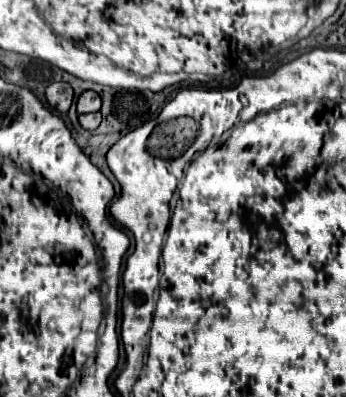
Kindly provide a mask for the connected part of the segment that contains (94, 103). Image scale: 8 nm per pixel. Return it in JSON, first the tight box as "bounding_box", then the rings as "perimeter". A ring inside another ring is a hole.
{"bounding_box":[76,91,100,113],"perimeter":[[[84,91],[80,97],[78,97],[78,103],[76,103],[76,109],[78,113],[92,113],[92,111],[100,111],[100,95],[96,91]]]}

